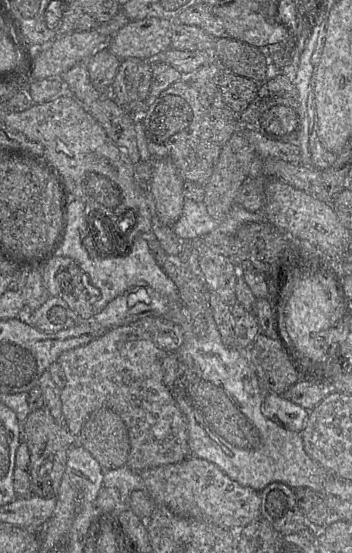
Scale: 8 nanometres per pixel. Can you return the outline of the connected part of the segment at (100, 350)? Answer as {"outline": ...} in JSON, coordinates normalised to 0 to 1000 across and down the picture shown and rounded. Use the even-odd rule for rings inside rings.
{"outline":[[[466,571],[455,573],[412,573],[389,579],[381,584],[338,590],[301,599],[293,606],[278,611],[250,618],[247,622],[185,635],[165,647],[162,656],[173,662],[185,678],[185,698],[170,705],[170,722],[176,732],[176,747],[182,754],[182,769],[196,778],[196,781],[216,792],[253,754],[253,750],[293,736],[321,741],[352,763],[366,788],[369,816],[358,843],[369,848],[401,854],[420,846],[452,844],[477,839],[494,839],[517,834],[537,825],[534,810],[534,783],[531,783],[531,763],[526,752],[511,743],[500,725],[483,712],[480,705],[463,689],[463,671],[460,671],[460,651],[466,644],[497,635],[520,618],[523,600],[511,588],[477,579]]]}

